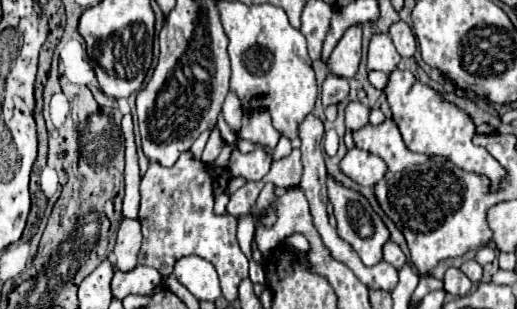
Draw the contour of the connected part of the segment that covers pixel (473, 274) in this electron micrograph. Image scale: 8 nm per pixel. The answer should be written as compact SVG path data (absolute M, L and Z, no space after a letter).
M466 260L460 268L474 284L478 284L482 280L482 266L476 262L476 260Z

